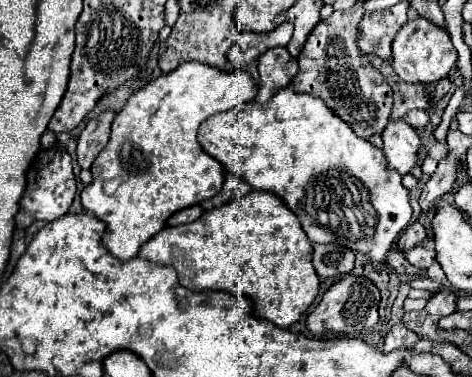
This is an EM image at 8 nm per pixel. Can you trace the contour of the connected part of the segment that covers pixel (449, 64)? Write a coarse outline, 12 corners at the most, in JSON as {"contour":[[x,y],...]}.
{"contour":[[408,20],[394,38],[402,82],[436,84],[456,52],[444,28]]}

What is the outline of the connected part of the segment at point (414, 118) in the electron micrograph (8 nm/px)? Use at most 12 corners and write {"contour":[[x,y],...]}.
{"contour":[[410,110],[404,120],[412,128],[424,128],[428,114],[424,110]]}

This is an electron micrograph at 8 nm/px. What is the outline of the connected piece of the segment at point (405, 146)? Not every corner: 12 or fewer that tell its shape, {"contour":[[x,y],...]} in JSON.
{"contour":[[404,120],[382,132],[390,170],[410,174],[420,136]]}

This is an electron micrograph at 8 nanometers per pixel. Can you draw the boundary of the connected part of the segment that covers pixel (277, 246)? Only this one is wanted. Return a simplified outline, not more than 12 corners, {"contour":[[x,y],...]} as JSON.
{"contour":[[250,192],[138,256],[290,328],[318,296],[294,212]]}

